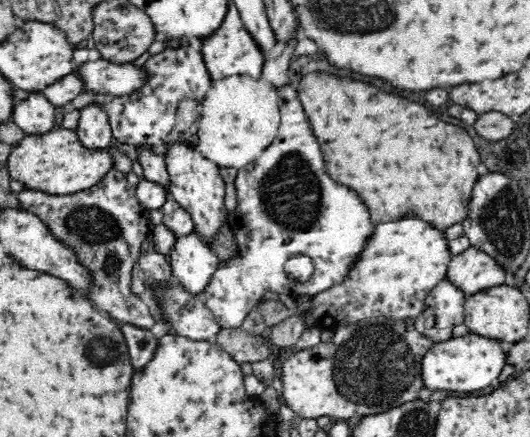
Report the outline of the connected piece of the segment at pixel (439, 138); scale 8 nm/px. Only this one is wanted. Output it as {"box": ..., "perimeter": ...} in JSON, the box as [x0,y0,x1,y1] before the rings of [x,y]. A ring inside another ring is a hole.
{"box":[296,72,480,231],"perimeter":[[[328,72],[304,75],[298,80],[296,91],[305,115],[310,119],[309,125],[312,125],[322,147],[328,175],[334,181],[358,191],[370,209],[372,223],[398,221],[406,213],[414,213],[416,217],[428,221],[434,229],[446,231],[447,227],[462,223],[467,217],[470,189],[478,179],[480,157],[470,135],[462,127],[440,121],[416,101],[408,101],[374,85]]]}

